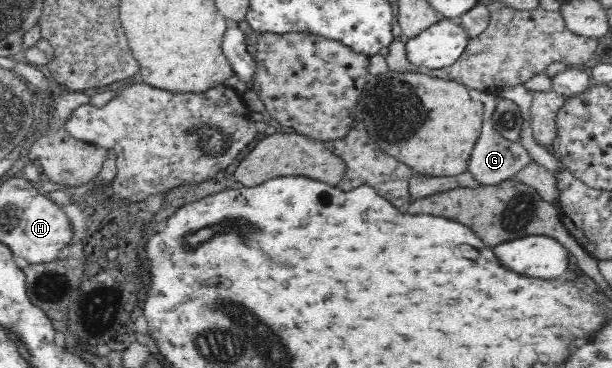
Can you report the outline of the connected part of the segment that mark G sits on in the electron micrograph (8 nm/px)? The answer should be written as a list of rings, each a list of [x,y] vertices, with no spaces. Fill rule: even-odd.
[[[491,93],[483,95],[485,97],[485,119],[483,119],[483,133],[471,153],[471,159],[469,159],[469,173],[475,178],[477,183],[486,185],[497,185],[506,179],[513,178],[513,176],[523,169],[529,162],[533,162],[533,159],[529,157],[527,151],[521,146],[519,142],[512,142],[497,132],[494,127],[492,115],[497,101],[491,97]]]

